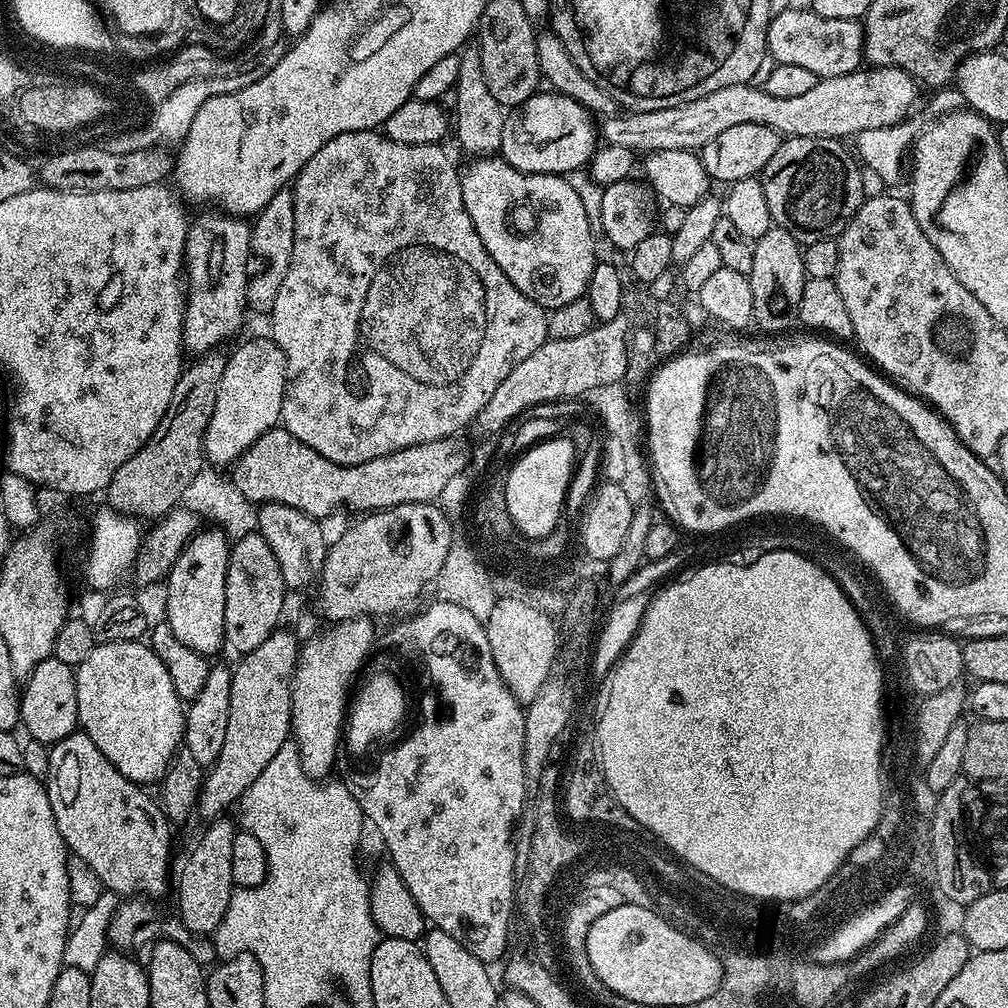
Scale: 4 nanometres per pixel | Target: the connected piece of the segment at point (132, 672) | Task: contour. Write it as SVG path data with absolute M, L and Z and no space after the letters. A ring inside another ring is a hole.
M139 640L130 642L97 643L95 650L75 669L76 693L78 694L79 727L110 758L110 762L127 780L141 786L159 785L164 779L172 757L180 751L184 742L185 705L174 690L174 682L170 682L170 674L166 674L166 666L162 666L162 658L154 654L147 643Z

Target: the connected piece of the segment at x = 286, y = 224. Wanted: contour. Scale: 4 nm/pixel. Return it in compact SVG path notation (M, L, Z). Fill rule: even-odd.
M285 190L274 194L270 202L261 212L257 212L250 224L252 230L252 254L258 261L264 263L261 272L251 273L248 285L246 286L246 302L249 309L254 313L271 313L274 301L278 298L278 289L282 286L282 278L286 278L286 270L292 261L294 250L294 198L291 191Z

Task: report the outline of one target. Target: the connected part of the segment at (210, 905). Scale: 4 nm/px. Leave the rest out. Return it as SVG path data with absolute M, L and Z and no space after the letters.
M217 818L207 825L208 829L196 840L192 853L184 860L180 868L180 881L175 881L176 908L180 911L180 920L192 932L215 933L216 927L226 914L226 906L234 891L232 875L232 852L237 825L228 818Z

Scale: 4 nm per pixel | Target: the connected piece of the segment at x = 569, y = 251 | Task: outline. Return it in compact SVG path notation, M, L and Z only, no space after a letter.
M496 154L477 159L468 169L465 167L460 174L462 202L466 206L466 214L470 214L470 222L474 222L474 230L478 230L478 238L482 238L482 246L486 246L486 254L490 254L490 258L494 258L494 262L498 262L502 274L506 274L506 278L510 278L510 282L514 282L514 286L518 286L518 290L522 290L522 294L526 294L526 298L530 298L535 304L541 304L545 310L566 306L566 302L574 302L579 296L585 295L588 291L590 274L598 263L596 244L592 241L592 224L588 221L588 208L584 205L583 198L576 193L575 186L568 180L571 179L554 174L523 172L510 166Z

